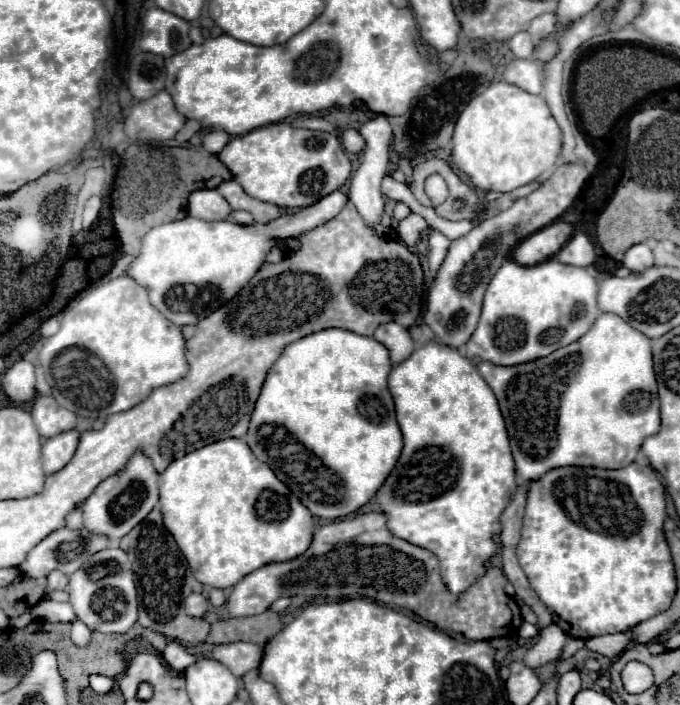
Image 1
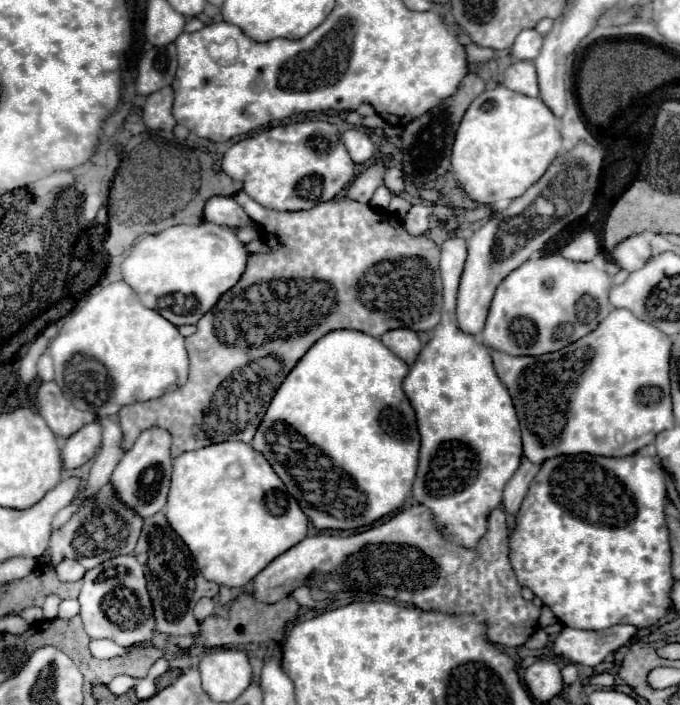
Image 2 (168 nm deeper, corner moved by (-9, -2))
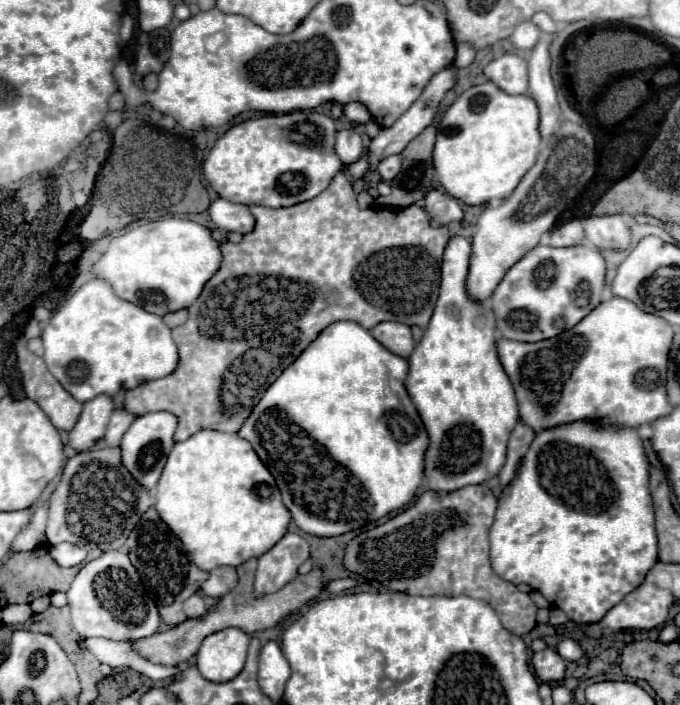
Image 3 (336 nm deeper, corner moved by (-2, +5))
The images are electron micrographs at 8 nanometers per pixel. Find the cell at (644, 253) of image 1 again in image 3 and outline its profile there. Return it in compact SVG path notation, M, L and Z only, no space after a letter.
M592 215L584 221L584 233L598 249L624 251L630 247L630 223L624 215Z

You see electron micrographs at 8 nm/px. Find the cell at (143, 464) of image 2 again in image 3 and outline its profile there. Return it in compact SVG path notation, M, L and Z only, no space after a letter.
M158 411L158 413L140 415L130 425L130 429L124 433L122 445L120 445L120 449L122 449L122 463L136 477L136 481L140 485L144 485L148 489L154 489L156 487L156 483L160 479L160 473L164 469L166 457L168 457L168 453L174 447L174 431L176 431L176 425L178 425L178 419L174 417L174 413Z

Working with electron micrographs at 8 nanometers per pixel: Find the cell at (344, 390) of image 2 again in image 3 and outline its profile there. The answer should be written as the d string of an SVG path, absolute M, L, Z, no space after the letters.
M336 321L330 327L326 327L318 335L318 339L312 341L288 369L282 371L278 381L274 381L274 385L270 385L270 389L266 389L266 393L262 395L258 405L252 409L250 417L244 421L238 435L252 443L256 455L266 465L266 469L272 473L272 477L276 479L276 485L282 493L282 501L300 531L304 531L308 535L316 535L316 537L338 537L338 535L362 529L370 523L376 523L382 517L386 517L388 513L408 507L416 499L416 491L418 491L420 483L424 481L422 465L424 465L424 453L426 453L426 445L428 445L428 433L426 433L426 427L422 425L422 419L418 417L414 403L410 401L410 397L406 393L406 387L404 387L406 373L408 373L408 361L404 357L390 353L384 345L378 345L378 341L374 341L374 337L370 337L370 331L366 331L364 327L360 327L354 321Z

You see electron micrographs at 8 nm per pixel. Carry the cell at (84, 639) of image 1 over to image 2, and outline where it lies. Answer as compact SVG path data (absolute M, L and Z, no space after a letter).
M91 640L89 642L89 650L95 658L115 658L115 656L123 656L127 650L117 646L113 640Z

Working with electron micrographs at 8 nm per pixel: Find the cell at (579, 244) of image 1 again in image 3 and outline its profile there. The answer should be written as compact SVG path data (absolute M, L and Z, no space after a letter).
M572 219L564 225L560 225L558 229L554 229L550 233L550 241L548 245L552 247L572 247L572 245L580 245L584 241L584 227L580 219Z

